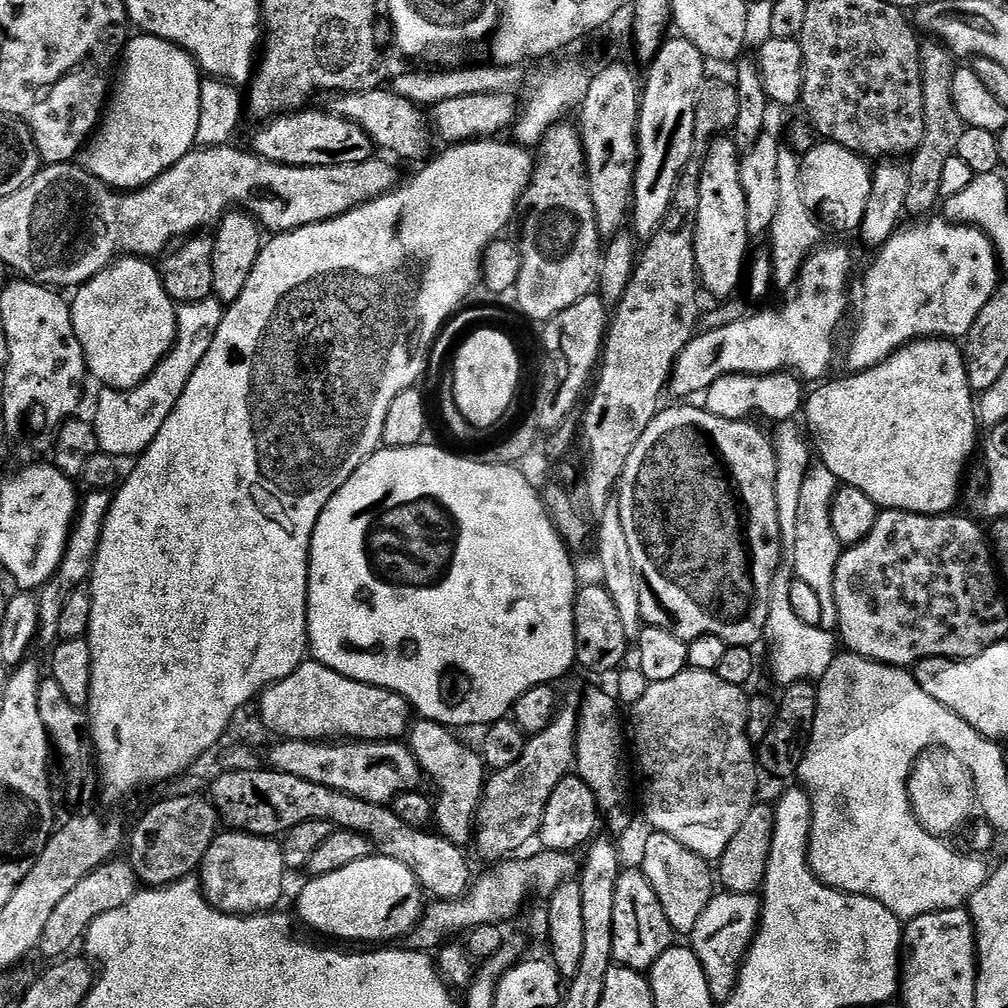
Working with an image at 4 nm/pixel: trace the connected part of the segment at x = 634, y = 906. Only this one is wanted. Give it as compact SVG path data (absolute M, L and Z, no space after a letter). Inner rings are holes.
M639 867L621 871L617 880L614 900L613 954L617 965L632 968L636 972L647 973L658 962L658 958L670 947L674 933L668 927L668 919L662 910L662 902L650 886Z

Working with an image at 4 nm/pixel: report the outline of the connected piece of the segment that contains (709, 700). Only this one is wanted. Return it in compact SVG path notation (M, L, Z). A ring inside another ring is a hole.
M686 670L682 674L678 674L678 678L670 678L666 682L657 684L649 683L645 696L634 706L634 712L636 712L636 756L640 759L640 772L644 775L645 782L648 783L648 793L644 796L644 812L648 815L649 822L653 824L651 827L657 832L682 842L682 846L686 846L686 850L694 850L694 854L698 854L703 860L709 862L721 859L730 846L731 840L742 830L752 808L758 804L756 787L760 784L761 773L758 771L757 749L748 735L748 705L749 697L746 693L738 690L738 686L730 686L730 682L726 682L715 671Z

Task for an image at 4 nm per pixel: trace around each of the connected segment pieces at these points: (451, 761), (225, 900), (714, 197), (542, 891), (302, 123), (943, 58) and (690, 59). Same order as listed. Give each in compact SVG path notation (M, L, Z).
M417 721L409 731L408 745L421 771L434 780L440 792L434 802L437 831L456 845L465 847L473 839L476 815L485 796L488 770L483 757L475 749L460 742L445 725L432 721Z
M221 831L198 869L204 896L218 910L231 916L259 916L271 913L284 896L284 845L271 836L252 836L248 832Z
M718 138L709 143L707 148L708 157L700 164L700 201L694 237L696 267L707 291L709 288L716 296L732 296L739 284L741 287L750 260L747 202L740 173L742 153L732 138Z
M540 850L537 856L527 856L509 859L497 867L501 867L500 869L486 873L481 880L479 877L473 883L471 891L461 900L436 900L429 903L420 921L406 937L407 951L432 954L455 941L455 936L460 936L463 932L464 936L471 934L476 928L503 925L504 920L512 920L519 914L527 896L551 897L577 875L578 862L576 866L575 855Z
M301 110L275 117L256 132L250 144L251 151L263 160L282 166L313 168L314 166L350 166L373 159L374 143L366 130L347 118L331 111Z
M936 40L925 41L920 47L920 61L923 66L923 110L926 114L926 134L923 136L922 146L913 155L911 166L908 166L910 189L906 197L906 214L922 218L931 215L936 204L941 201L942 174L946 162L955 157L959 148L960 138L966 125L961 122L956 108L954 108L952 82L955 74L956 62L950 51Z
M683 38L669 39L651 65L648 85L643 85L638 124L639 160L632 208L632 230L641 243L649 243L656 236L672 205L684 170L695 157L697 110L706 87L704 64L706 58L694 42Z

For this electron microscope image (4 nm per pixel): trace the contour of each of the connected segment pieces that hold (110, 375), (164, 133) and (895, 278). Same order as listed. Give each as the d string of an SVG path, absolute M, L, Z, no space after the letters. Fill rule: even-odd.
M121 257L81 285L73 296L70 307L75 334L82 342L89 373L97 376L101 385L135 388L172 351L178 331L178 308L162 286L159 269L149 259Z
M147 34L129 39L118 72L101 125L81 153L80 164L115 191L139 191L193 151L204 80L188 52Z
M945 218L925 219L923 222L916 222L913 228L907 226L901 227L899 230L893 232L877 252L876 261L868 268L868 273L864 276L864 313L856 320L856 329L852 332L852 341L848 344L848 364L852 367L853 373L862 373L868 371L870 368L876 368L878 365L889 360L894 353L900 348L907 347L908 344L915 340L927 340L929 338L939 338L942 340L950 340L953 342L963 341L972 332L972 327L978 322L978 316L982 314L982 310L990 298L996 295L998 289L1002 284L1002 267L999 257L997 256L996 248L992 244L992 240L980 229L972 227L969 224L956 224Z

